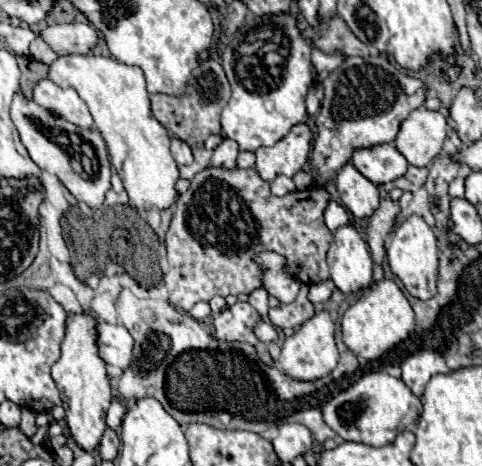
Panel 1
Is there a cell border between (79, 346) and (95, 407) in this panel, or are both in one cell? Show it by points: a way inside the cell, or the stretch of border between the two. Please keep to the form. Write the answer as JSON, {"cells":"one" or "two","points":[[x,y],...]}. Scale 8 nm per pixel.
{"cells":"one","points":[[86,377]]}

